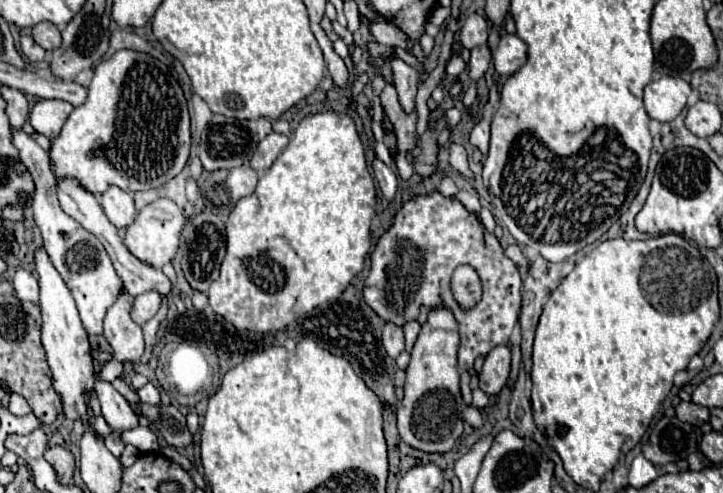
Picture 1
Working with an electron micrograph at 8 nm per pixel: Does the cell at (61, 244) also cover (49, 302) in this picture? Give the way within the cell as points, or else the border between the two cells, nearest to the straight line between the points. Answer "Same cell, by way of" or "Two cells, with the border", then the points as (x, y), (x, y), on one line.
Two cells, with the border (42, 245), (46, 249), (54, 268), (56, 268), (62, 280), (70, 289), (82, 319), (83, 329), (86, 329), (86, 332), (91, 337)

